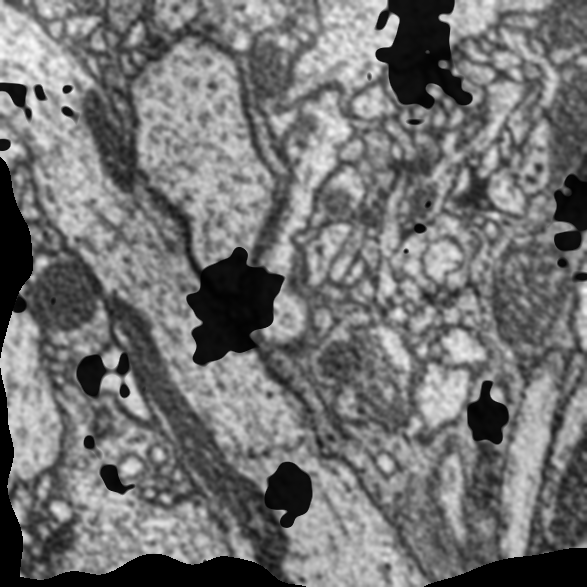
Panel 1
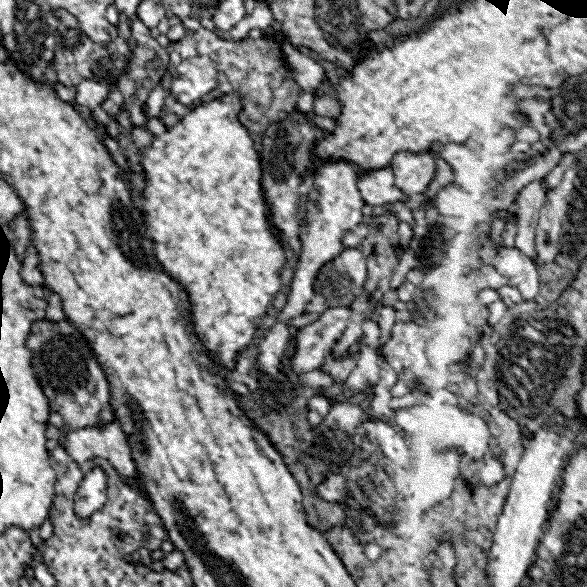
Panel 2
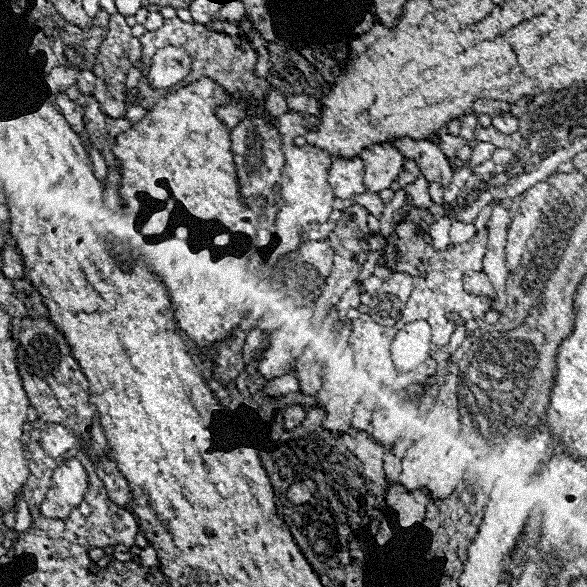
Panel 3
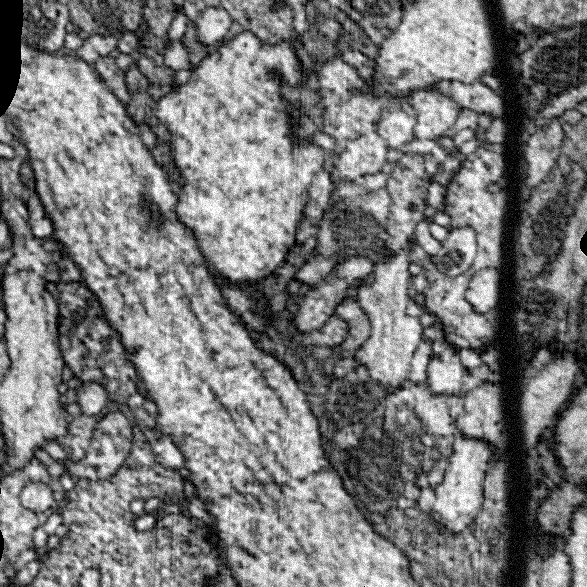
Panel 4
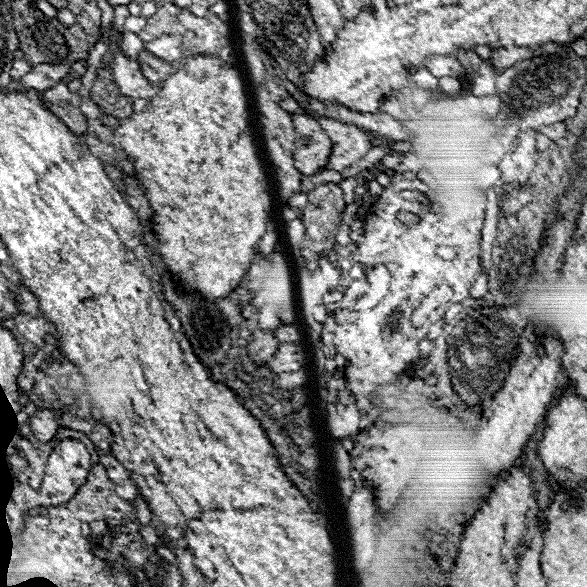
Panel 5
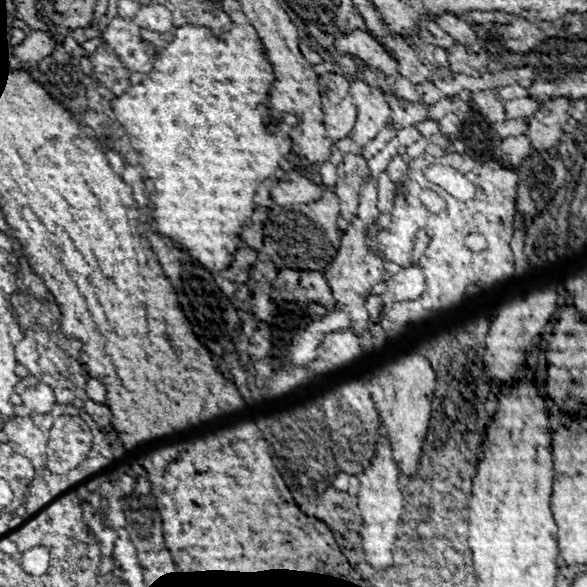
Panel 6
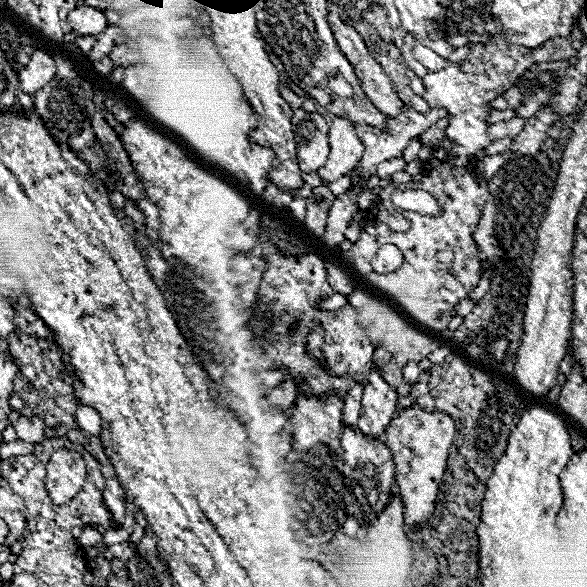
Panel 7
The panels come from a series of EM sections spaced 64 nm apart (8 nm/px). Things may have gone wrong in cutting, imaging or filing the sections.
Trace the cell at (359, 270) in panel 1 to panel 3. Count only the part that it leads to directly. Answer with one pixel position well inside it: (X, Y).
(310, 374)

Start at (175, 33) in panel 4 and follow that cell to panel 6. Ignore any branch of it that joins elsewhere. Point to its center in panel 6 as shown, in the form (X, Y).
(127, 9)

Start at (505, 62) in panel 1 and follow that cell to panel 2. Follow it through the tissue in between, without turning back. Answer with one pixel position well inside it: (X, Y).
(527, 135)

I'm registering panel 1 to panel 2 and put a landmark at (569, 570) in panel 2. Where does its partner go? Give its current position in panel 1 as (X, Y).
(581, 492)

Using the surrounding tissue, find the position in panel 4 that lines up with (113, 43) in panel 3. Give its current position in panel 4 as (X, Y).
(152, 6)

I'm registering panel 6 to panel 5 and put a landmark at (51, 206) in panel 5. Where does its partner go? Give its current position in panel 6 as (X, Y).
(49, 177)

